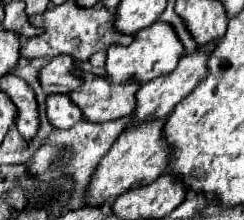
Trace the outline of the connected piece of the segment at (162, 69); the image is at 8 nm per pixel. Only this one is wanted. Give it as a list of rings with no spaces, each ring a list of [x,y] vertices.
[[[156,22],[156,24],[148,26],[146,30],[136,32],[130,46],[118,46],[118,44],[110,46],[104,68],[106,68],[106,76],[114,84],[134,80],[134,82],[138,82],[142,86],[142,84],[150,82],[150,80],[154,80],[158,76],[164,76],[166,72],[174,70],[180,56],[182,56],[182,44],[180,44],[178,36],[174,34],[172,26],[166,24],[166,22]]]

